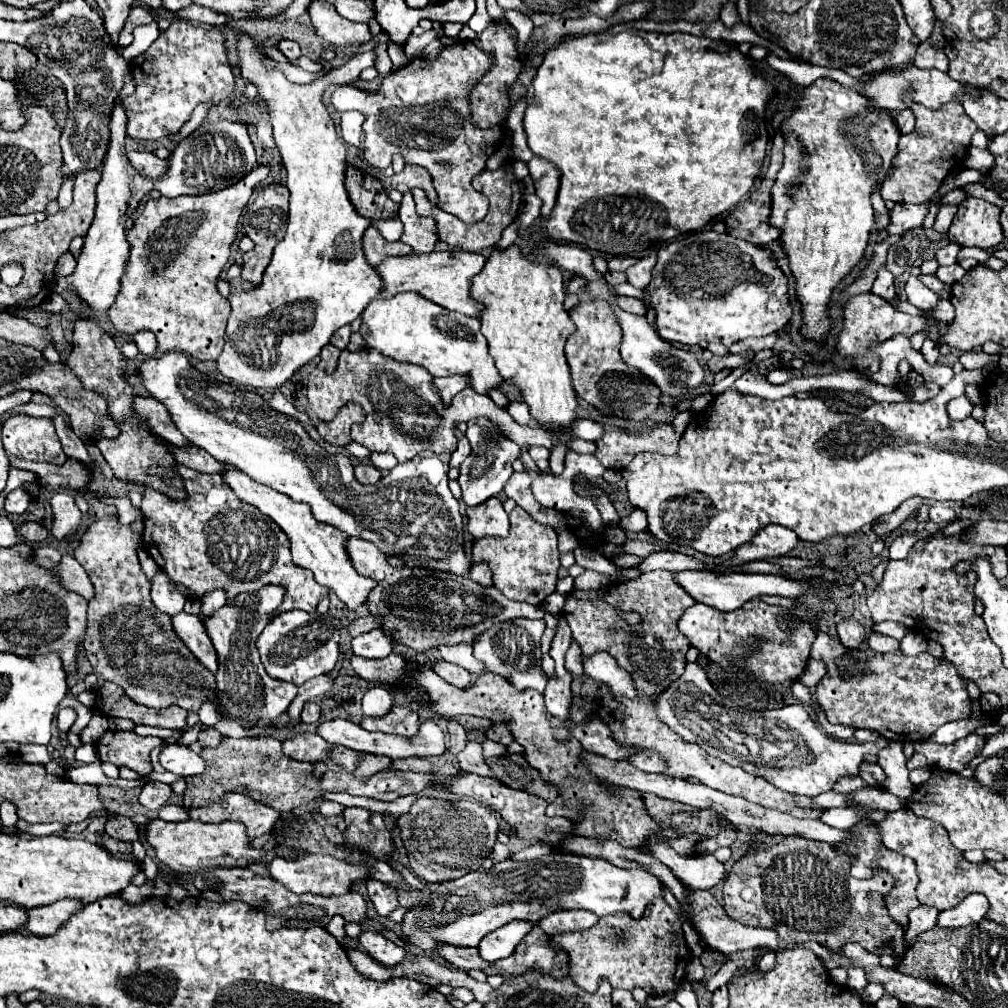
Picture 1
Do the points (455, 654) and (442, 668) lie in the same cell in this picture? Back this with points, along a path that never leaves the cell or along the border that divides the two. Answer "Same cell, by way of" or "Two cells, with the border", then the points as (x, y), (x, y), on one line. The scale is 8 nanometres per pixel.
Two cells, with the border (442, 659), (446, 660), (446, 662), (457, 664), (458, 666), (465, 668), (468, 672), (471, 672), (475, 675)

